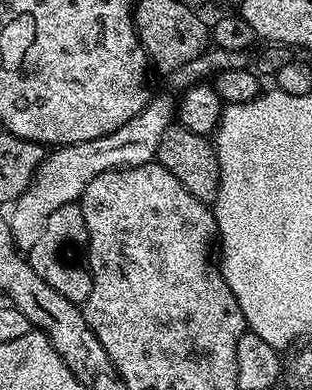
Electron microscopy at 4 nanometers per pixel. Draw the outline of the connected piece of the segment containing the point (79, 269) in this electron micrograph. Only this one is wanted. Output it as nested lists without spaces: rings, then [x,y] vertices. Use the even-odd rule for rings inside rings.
[[[74,203],[67,207],[59,207],[59,211],[52,213],[47,218],[47,227],[35,243],[33,249],[28,250],[27,260],[47,283],[59,291],[64,298],[77,306],[84,306],[86,299],[91,295],[93,274],[87,264],[87,250],[89,247],[89,232],[87,223],[83,219],[80,204]]]

